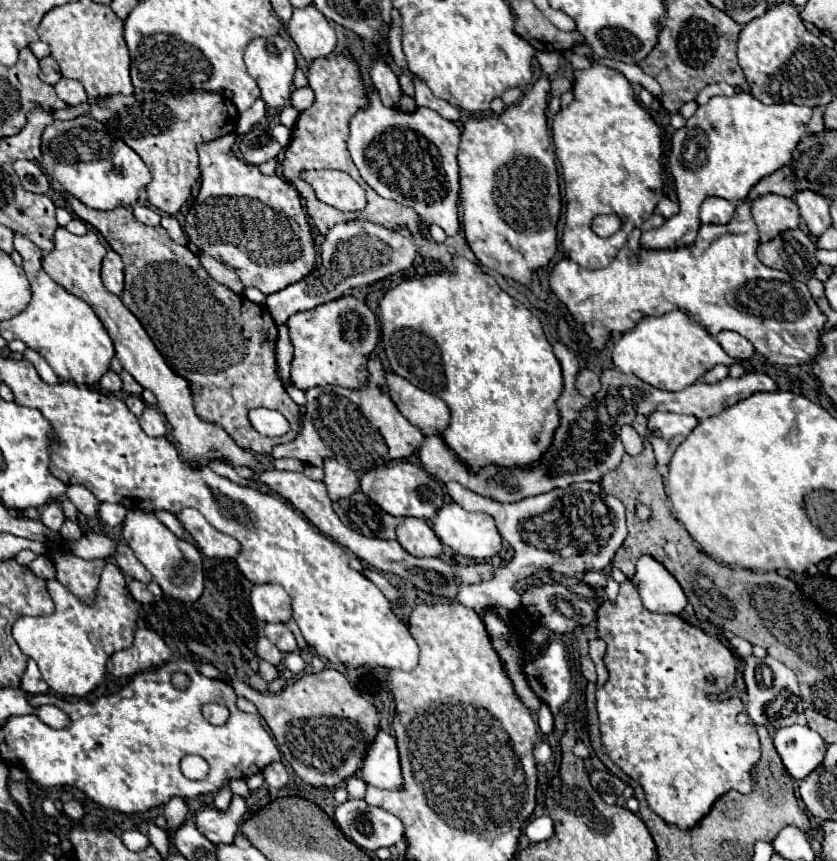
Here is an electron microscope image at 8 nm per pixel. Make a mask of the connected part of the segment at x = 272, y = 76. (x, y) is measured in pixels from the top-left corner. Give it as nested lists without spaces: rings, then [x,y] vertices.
[[[273,35],[267,39],[253,39],[245,49],[245,65],[249,75],[257,81],[261,89],[261,99],[269,107],[285,107],[291,99],[291,87],[293,87],[293,73],[295,73],[295,55],[291,45],[281,37]]]

